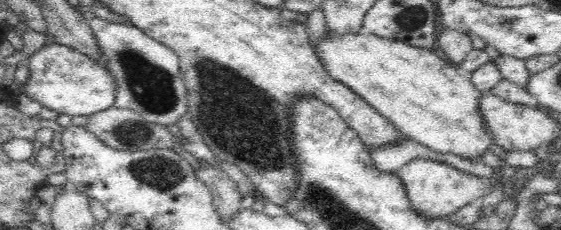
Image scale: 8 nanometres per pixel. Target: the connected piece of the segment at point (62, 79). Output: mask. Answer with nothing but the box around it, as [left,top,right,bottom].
[23,41,116,117]

